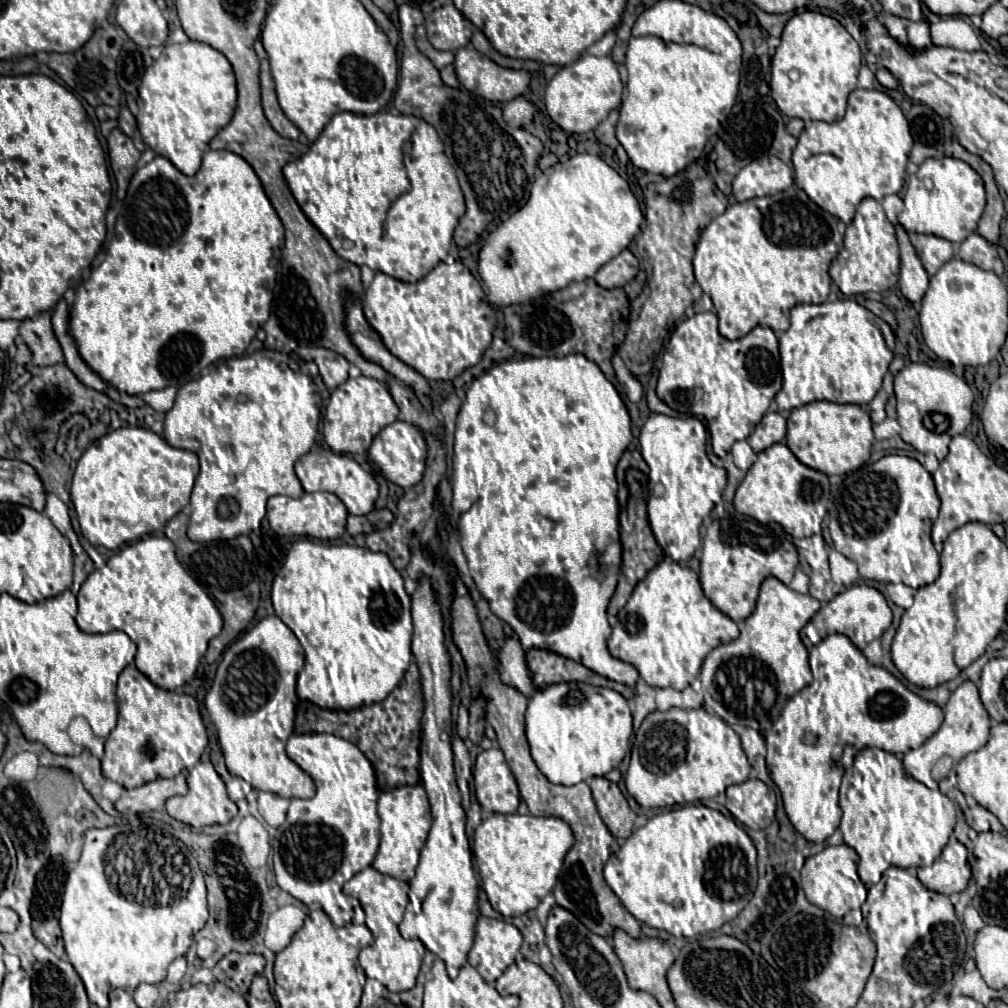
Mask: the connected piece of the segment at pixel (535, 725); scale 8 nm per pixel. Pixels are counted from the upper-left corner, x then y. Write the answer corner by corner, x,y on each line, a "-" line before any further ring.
562,682
538,690
526,708
526,738
538,770
552,782
574,786
618,768
630,748
632,712
628,700
610,688

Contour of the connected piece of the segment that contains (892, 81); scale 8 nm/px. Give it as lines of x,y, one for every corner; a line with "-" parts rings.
878,66
878,70
876,70
876,78
878,78
878,82
884,86
884,88
896,88
898,86
898,80
894,78
894,74
890,74
890,70
886,70
886,68
882,68
882,66

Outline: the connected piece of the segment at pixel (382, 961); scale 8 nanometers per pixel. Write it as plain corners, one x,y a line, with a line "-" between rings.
372,866
356,874
343,886
343,892
359,900
364,914
366,914
366,926
374,934
374,950
372,944
362,948
360,952
360,964
368,978
378,980
384,984
390,992
404,992
410,990
418,978
420,966
422,966
422,942
418,940
404,940
398,932
398,924
402,922
404,910
408,906
409,886
407,883
396,880
392,876
384,876

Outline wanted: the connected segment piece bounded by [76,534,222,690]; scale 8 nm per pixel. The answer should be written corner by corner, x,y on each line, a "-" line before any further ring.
148,536
124,546
106,565
86,578
78,592
76,624
84,632
126,632
138,646
135,665
150,682
164,690
176,690
184,686
196,672
200,658
206,654
210,638
222,630
222,616
212,598
200,588
200,584
186,574
174,554
174,544
166,536

